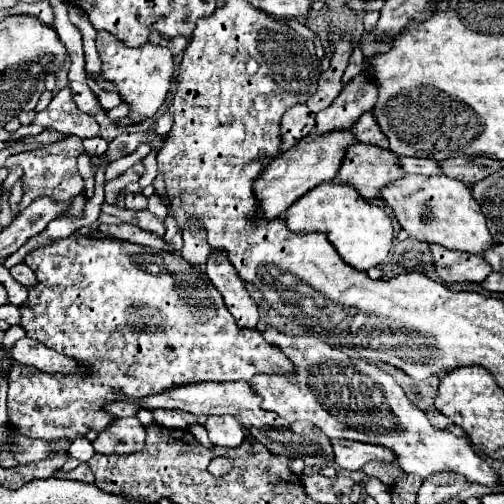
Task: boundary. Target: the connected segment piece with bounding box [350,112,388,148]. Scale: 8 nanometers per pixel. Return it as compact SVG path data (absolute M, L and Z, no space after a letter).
M366 112L350 130L352 130L352 136L362 144L374 144L380 148L388 148L388 138L380 134L380 128L376 126L376 120L372 118L370 112Z

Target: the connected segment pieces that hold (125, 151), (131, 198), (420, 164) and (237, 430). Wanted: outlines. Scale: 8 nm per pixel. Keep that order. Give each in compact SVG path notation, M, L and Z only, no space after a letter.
M126 132L126 134L122 134L122 136L118 136L116 140L110 142L108 152L106 152L106 158L108 158L108 160L118 160L118 158L122 158L122 156L128 156L128 154L132 154L132 152L138 148L138 144L142 144L142 142L148 142L148 144L152 144L154 148L158 148L158 146L164 144L162 138L156 136L156 134L146 134L146 132L142 132L142 134L130 134L130 132Z
M126 194L124 196L124 202L126 202L126 208L132 208L132 210L144 210L148 206L148 198L144 194Z
M398 158L398 164L408 174L442 174L438 162L432 162L428 158Z
M208 416L206 430L216 446L236 448L244 442L244 428L232 416Z

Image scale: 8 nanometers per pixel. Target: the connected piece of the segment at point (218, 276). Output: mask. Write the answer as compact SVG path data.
M218 252L222 256L222 264L216 264L214 258L206 264L206 274L212 280L212 284L218 288L218 292L224 296L224 304L230 310L230 314L236 318L236 324L240 328L256 328L258 324L258 306L252 300L252 296L246 292L242 278L236 274L234 266L228 262L228 256L224 252Z

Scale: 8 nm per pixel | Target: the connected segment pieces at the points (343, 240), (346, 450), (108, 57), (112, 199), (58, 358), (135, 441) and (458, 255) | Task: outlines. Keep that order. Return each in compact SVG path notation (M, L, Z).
M324 182L316 186L314 190L306 192L302 198L298 198L286 212L284 222L288 230L294 230L296 234L308 234L308 232L322 232L330 240L330 244L336 248L340 258L360 270L366 272L372 266L378 266L392 248L392 222L386 216L384 208L374 206L360 198L360 194L346 186L346 184L332 184Z
M332 440L334 462L346 470L360 470L366 462L372 460L396 460L390 450L372 444L360 444L354 440Z
M98 32L96 50L102 60L102 78L110 80L116 86L116 92L120 94L122 102L130 106L128 112L130 122L138 124L148 118L154 118L154 114L166 102L166 96L170 92L170 80L174 76L172 52L164 46L152 46L152 44L144 44L140 48L128 48L108 32Z
M114 178L114 180L110 180L108 184L106 184L106 198L104 198L104 202L106 204L116 204L116 200L118 200L118 196L120 196L120 192L126 188L126 184L120 184L118 182L118 178Z
M22 338L18 340L12 350L10 356L26 366L34 366L42 372L64 372L70 374L72 370L78 370L78 362L72 362L70 358L64 358L62 354L58 354L52 348L46 348L44 344L30 340L30 338Z
M118 418L116 426L108 426L94 440L94 450L100 454L134 454L144 448L146 430L138 418Z
M430 244L430 252L434 258L436 274L440 276L444 284L482 282L492 272L488 262L478 254L456 252L444 246L436 246L436 244Z

